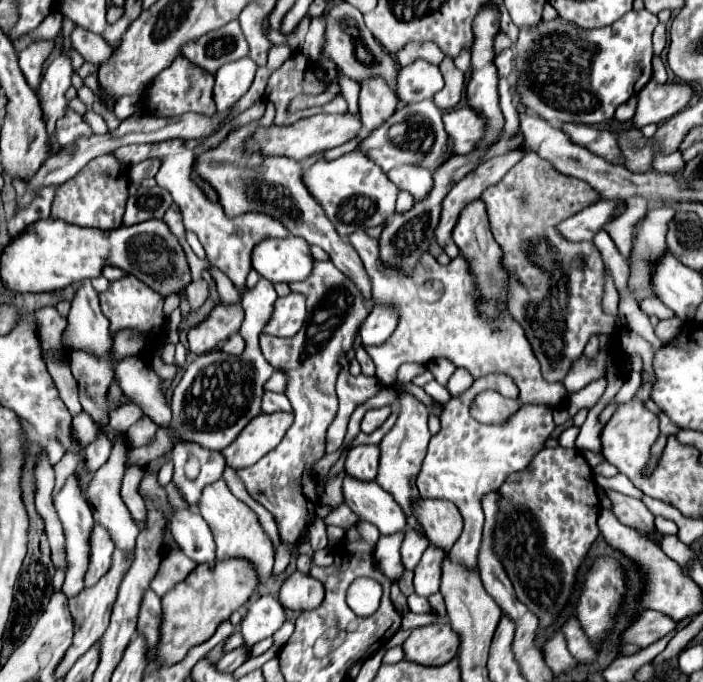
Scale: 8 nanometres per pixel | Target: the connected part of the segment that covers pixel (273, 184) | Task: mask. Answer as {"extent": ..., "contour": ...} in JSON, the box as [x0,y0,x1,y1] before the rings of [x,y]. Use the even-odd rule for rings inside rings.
{"extent":[195,101,371,297],"contour":[[[267,101],[267,111],[259,121],[241,127],[239,131],[233,131],[217,149],[199,155],[195,159],[195,171],[217,189],[219,201],[225,213],[229,213],[229,217],[245,213],[245,209],[261,209],[261,213],[277,217],[293,235],[305,239],[309,245],[317,245],[323,251],[327,251],[327,255],[333,259],[337,269],[341,269],[341,273],[353,279],[359,285],[359,289],[365,293],[365,297],[371,297],[369,277],[365,273],[365,267],[357,251],[349,243],[345,243],[345,239],[333,229],[325,213],[321,213],[321,207],[315,205],[305,185],[301,185],[301,165],[289,157],[263,157],[259,153],[257,155],[243,153],[245,139],[257,127],[271,125],[273,117],[275,117],[275,107],[271,101]]]}

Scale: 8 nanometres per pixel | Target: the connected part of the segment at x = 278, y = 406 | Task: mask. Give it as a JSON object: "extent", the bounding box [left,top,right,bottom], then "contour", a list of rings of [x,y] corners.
{"extent":[263,391,293,413],"contour":[[[265,391],[265,395],[263,395],[263,413],[275,413],[275,411],[293,413],[293,407],[291,407],[289,399],[283,393]]]}

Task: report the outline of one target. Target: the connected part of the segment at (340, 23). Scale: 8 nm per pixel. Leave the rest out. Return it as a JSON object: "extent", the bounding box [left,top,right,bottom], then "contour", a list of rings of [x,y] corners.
{"extent":[321,1,399,93],"contour":[[[347,1],[335,3],[329,13],[327,13],[327,39],[325,39],[325,47],[321,53],[321,59],[333,59],[339,67],[339,71],[343,75],[347,75],[349,79],[363,83],[367,79],[375,79],[381,77],[393,93],[397,93],[397,73],[399,73],[399,65],[393,59],[393,55],[389,55],[387,51],[381,49],[381,45],[377,45],[377,41],[373,39],[373,35],[369,33],[369,29],[363,23],[363,15],[359,9],[355,9],[353,5],[349,5]]]}

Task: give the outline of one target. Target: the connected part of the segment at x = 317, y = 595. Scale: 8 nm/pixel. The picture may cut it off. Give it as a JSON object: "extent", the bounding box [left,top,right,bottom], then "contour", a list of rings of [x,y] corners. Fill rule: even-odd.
{"extent":[279,571,325,611],"contour":[[[299,571],[287,577],[279,591],[279,601],[293,611],[317,609],[323,603],[323,597],[325,597],[323,583]]]}

